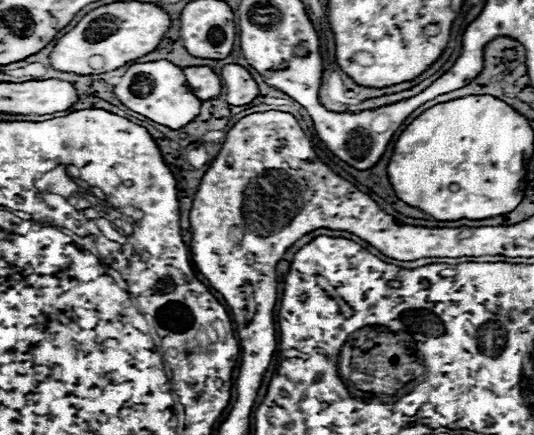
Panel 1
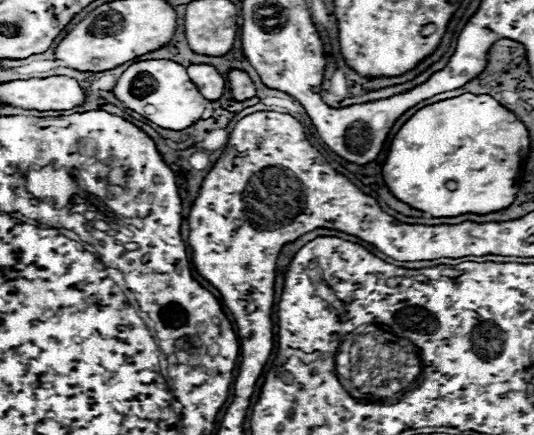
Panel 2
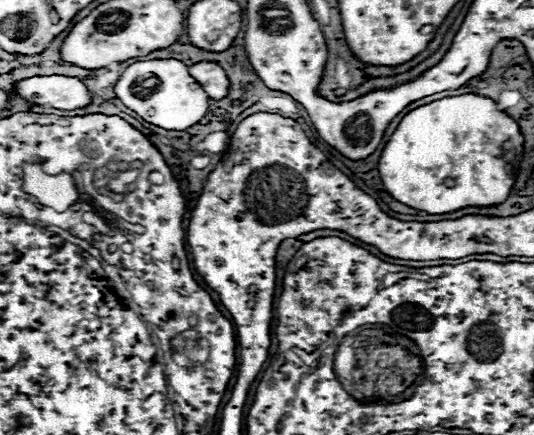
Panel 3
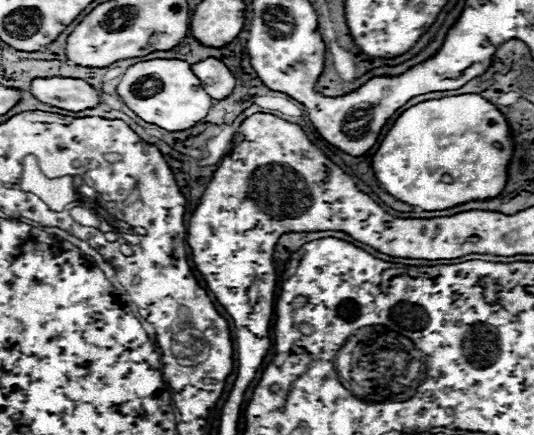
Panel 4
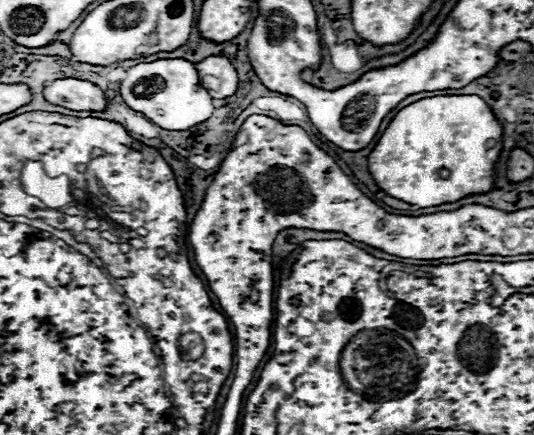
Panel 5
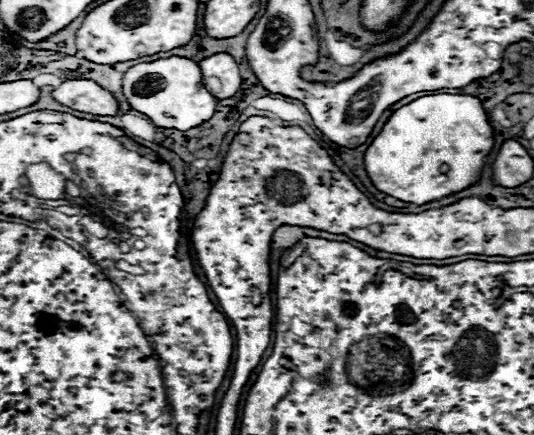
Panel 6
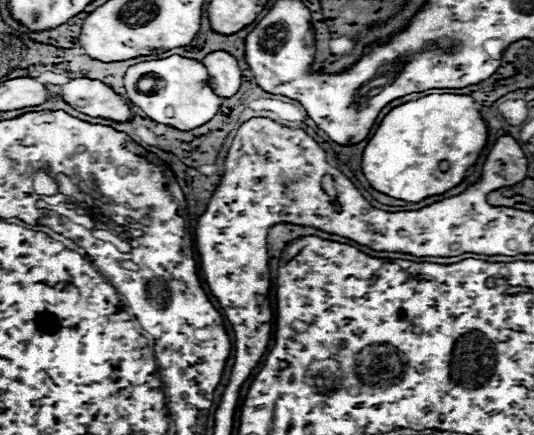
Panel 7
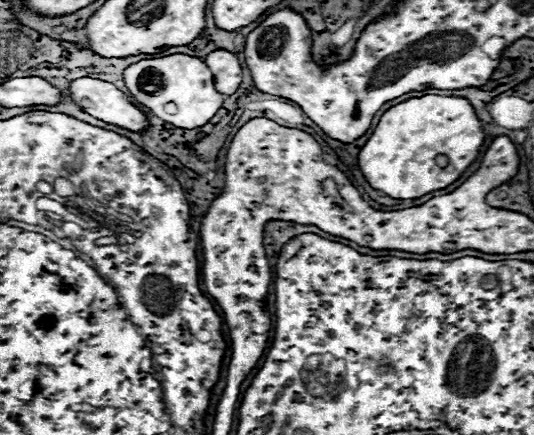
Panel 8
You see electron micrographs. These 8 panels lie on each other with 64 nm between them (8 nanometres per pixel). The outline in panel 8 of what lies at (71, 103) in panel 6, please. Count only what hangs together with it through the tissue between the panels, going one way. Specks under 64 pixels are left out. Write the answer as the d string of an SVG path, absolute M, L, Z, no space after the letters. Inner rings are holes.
M78 78L70 82L68 96L90 116L128 128L132 132L144 132L150 120L128 100L124 92L104 80Z

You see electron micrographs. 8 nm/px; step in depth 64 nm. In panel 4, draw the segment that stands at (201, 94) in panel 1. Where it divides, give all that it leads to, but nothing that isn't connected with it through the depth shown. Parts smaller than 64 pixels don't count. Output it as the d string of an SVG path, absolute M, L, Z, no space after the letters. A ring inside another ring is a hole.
M206 58L198 64L192 64L192 72L196 74L196 78L200 78L204 90L214 100L222 100L222 98L230 96L234 90L236 80L234 80L232 72L224 66L224 62L216 60L216 58Z

